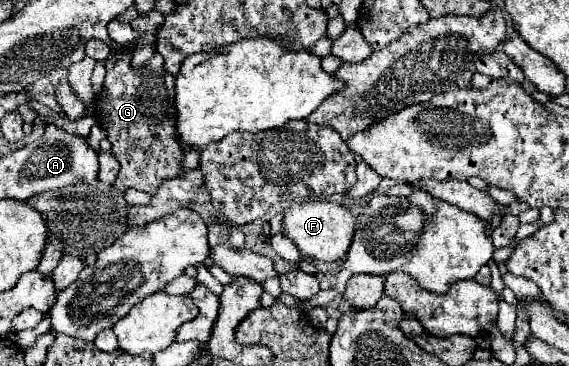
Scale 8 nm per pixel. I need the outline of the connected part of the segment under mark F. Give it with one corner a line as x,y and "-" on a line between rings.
303,202
293,204
285,210
283,216
283,236
289,238
301,252
303,258
323,260
323,262
337,262
345,256
349,242
355,232
355,220
347,208
337,202

